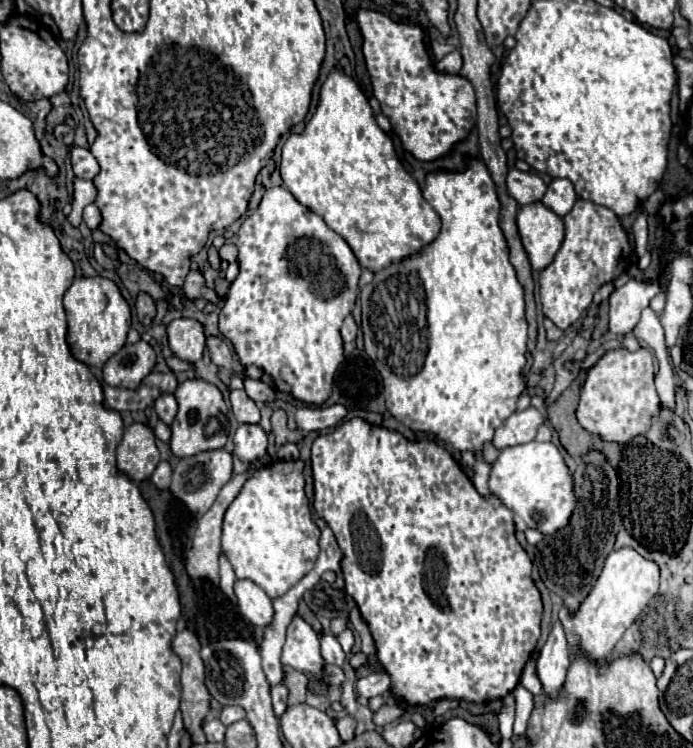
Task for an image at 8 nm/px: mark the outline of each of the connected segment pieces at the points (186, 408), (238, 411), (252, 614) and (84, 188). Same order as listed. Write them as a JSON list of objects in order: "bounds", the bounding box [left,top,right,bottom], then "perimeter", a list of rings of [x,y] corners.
[{"bounds":[171,379,227,457],"perimeter":[[[187,379],[179,383],[175,391],[179,411],[171,425],[171,451],[177,457],[191,457],[203,451],[221,449],[227,441],[227,405],[221,397],[221,391],[203,379]]]},{"bounds":[229,389,259,423],"perimeter":[[[233,389],[229,399],[231,399],[231,407],[239,423],[259,423],[259,409],[255,401],[247,397],[245,389]]]},{"bounds":[235,581,275,627],"perimeter":[[[237,581],[235,595],[237,595],[237,605],[241,615],[249,619],[253,625],[267,627],[273,621],[275,615],[273,601],[253,581]]]},{"bounds":[67,177,97,227],"perimeter":[[[79,177],[73,179],[73,189],[75,189],[73,191],[73,211],[71,211],[71,215],[67,219],[71,221],[73,227],[79,227],[83,207],[95,201],[97,189],[95,189],[95,185],[91,181],[85,181],[85,179],[79,179]]]}]

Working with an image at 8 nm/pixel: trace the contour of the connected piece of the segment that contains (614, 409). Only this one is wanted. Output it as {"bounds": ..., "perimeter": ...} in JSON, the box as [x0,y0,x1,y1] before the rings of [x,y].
{"bounds":[577,347,661,443],"perimeter":[[[621,347],[621,349],[607,351],[587,371],[587,379],[581,389],[581,401],[577,407],[577,421],[585,431],[589,431],[591,435],[599,435],[603,441],[629,443],[631,439],[635,439],[635,435],[647,435],[659,411],[661,411],[661,403],[653,385],[653,353],[647,347],[641,347],[637,351],[627,351],[625,347]]]}

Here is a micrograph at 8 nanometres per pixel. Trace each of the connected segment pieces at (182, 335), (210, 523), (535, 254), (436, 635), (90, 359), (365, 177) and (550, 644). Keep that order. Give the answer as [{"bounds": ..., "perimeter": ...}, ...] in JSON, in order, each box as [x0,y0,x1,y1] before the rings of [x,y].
[{"bounds":[167,317,205,361],"perimeter":[[[179,317],[167,325],[167,337],[171,351],[183,361],[199,361],[205,349],[205,329],[197,319]]]},{"bounds":[187,469,257,585],"perimeter":[[[247,469],[247,471],[243,471],[243,473],[239,473],[239,475],[235,475],[223,489],[221,489],[221,493],[219,493],[219,497],[215,499],[215,503],[213,503],[213,507],[199,519],[199,525],[197,525],[197,529],[195,529],[195,535],[191,537],[191,549],[189,549],[189,553],[187,553],[187,573],[193,577],[193,579],[203,579],[203,577],[207,577],[207,579],[211,579],[215,585],[219,583],[219,563],[217,563],[217,559],[219,559],[219,553],[221,553],[221,525],[223,525],[223,515],[225,515],[225,511],[227,511],[227,507],[233,503],[233,499],[239,495],[239,491],[243,489],[243,483],[255,473],[257,469]]]},{"bounds":[517,203,563,271],"perimeter":[[[529,203],[519,207],[517,225],[531,267],[543,271],[555,259],[563,243],[563,219],[543,203]]]},{"bounds":[311,417,543,705],"perimeter":[[[361,417],[343,421],[331,433],[319,435],[313,441],[311,463],[315,479],[315,511],[321,519],[327,521],[343,551],[341,571],[345,579],[345,589],[355,599],[361,617],[369,625],[369,631],[377,645],[379,663],[391,677],[391,691],[399,699],[405,699],[409,705],[427,705],[443,697],[481,703],[489,699],[501,699],[507,693],[511,693],[519,683],[523,665],[529,661],[539,641],[541,611],[543,611],[541,594],[531,579],[531,559],[515,537],[511,511],[503,507],[501,501],[493,495],[489,499],[483,499],[445,447],[439,449],[437,445],[427,441],[409,441],[401,433],[389,431],[385,427],[375,427]]]},{"bounds":[63,275,131,369],"perimeter":[[[95,275],[75,279],[73,285],[67,289],[63,299],[67,321],[69,321],[69,345],[73,355],[91,367],[101,369],[103,363],[115,355],[127,339],[127,331],[131,327],[131,309],[123,299],[115,281]]]},{"bounds":[279,67,441,273],"perimeter":[[[333,67],[329,71],[319,89],[315,115],[307,121],[305,129],[301,133],[291,133],[285,141],[279,167],[283,185],[293,193],[293,197],[321,215],[325,223],[349,243],[361,267],[367,267],[373,273],[411,253],[417,253],[423,245],[431,243],[441,229],[439,215],[423,199],[417,181],[401,165],[391,137],[377,125],[367,97],[357,87],[353,77],[347,77],[341,67]]]},{"bounds":[537,623,571,695],"perimeter":[[[555,623],[537,659],[537,675],[547,695],[559,695],[559,691],[563,691],[563,683],[565,683],[569,665],[571,665],[571,659],[569,659],[565,633],[563,633],[563,627]]]}]

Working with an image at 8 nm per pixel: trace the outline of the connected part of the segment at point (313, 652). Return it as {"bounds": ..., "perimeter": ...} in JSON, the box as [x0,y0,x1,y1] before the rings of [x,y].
{"bounds":[281,619,323,673],"perimeter":[[[293,619],[293,623],[289,623],[281,663],[295,667],[303,673],[307,671],[313,673],[323,669],[323,657],[319,651],[319,635],[303,619]]]}

